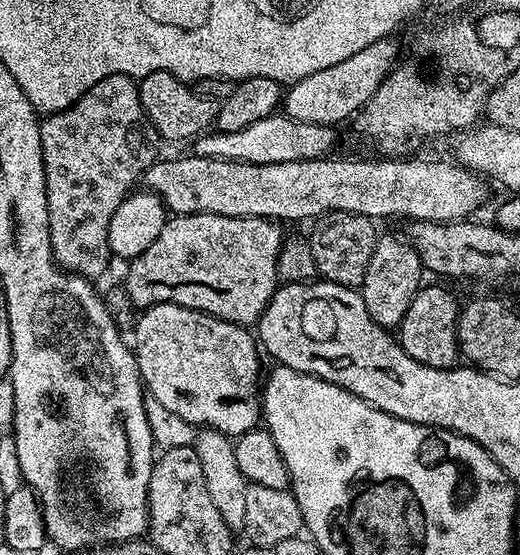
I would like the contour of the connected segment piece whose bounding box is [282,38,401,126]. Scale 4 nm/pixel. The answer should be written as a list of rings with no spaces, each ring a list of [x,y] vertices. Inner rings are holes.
[[[381,38],[370,42],[366,50],[358,50],[358,54],[350,54],[343,62],[334,62],[334,66],[326,66],[326,70],[318,70],[318,74],[291,85],[282,96],[283,115],[298,122],[333,126],[340,126],[343,120],[351,121],[396,67],[401,52],[394,40]]]

